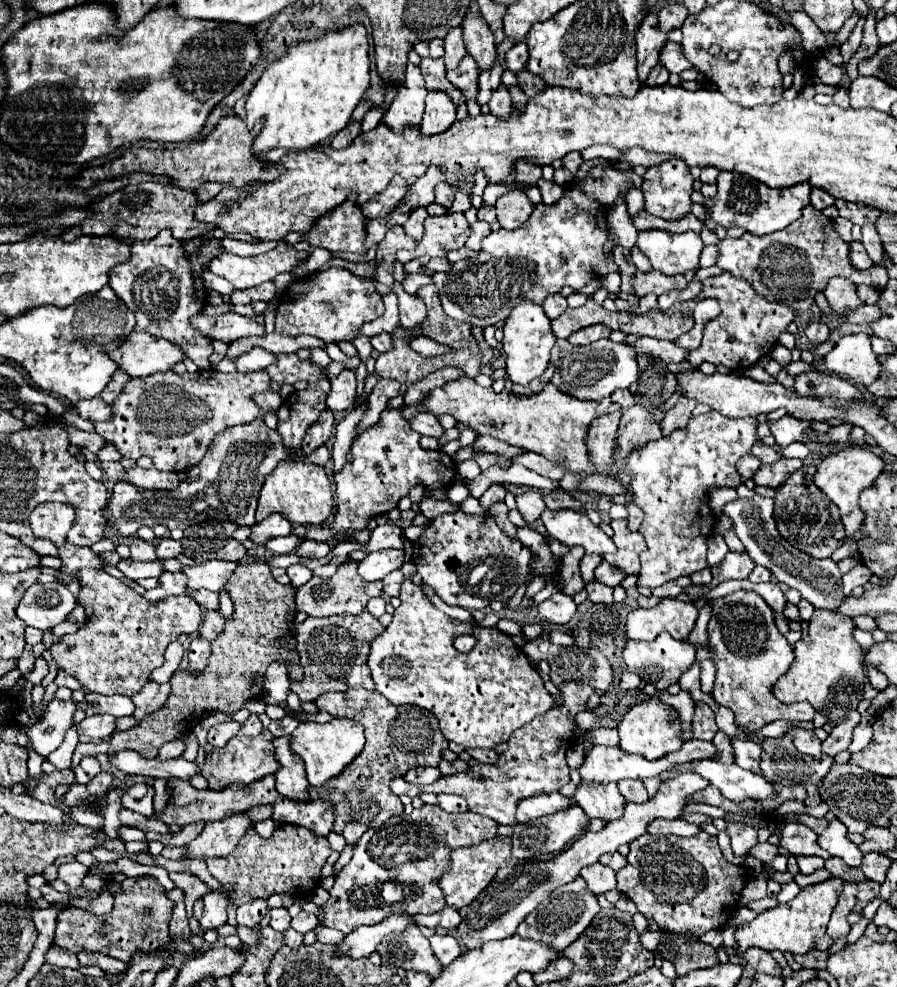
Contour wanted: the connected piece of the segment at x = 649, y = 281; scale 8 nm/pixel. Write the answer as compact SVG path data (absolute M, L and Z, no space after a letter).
M650 271L650 273L636 273L636 277L632 279L634 283L634 293L636 297L644 297L648 293L654 295L662 295L666 291L680 291L688 285L684 275L664 275L660 271Z

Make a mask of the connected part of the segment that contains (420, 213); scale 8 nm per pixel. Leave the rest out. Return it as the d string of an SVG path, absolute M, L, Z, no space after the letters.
M418 207L418 209L414 209L404 225L405 232L416 241L420 241L424 235L424 222L427 217L426 208Z

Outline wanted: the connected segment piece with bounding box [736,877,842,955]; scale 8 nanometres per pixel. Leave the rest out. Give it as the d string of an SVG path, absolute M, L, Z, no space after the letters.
M828 879L810 887L804 887L790 903L782 903L774 909L758 913L754 921L746 921L736 929L736 953L744 953L750 947L760 947L764 951L782 953L806 953L818 935L826 933L826 923L830 921L832 909L838 903L842 891L842 879Z

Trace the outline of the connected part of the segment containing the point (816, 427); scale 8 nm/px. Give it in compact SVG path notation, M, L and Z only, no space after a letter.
M786 415L774 423L768 421L768 427L780 447L788 447L790 443L800 441L810 451L816 453L816 451L820 451L820 447L828 445L826 433L830 427L824 421L802 421L792 415Z

